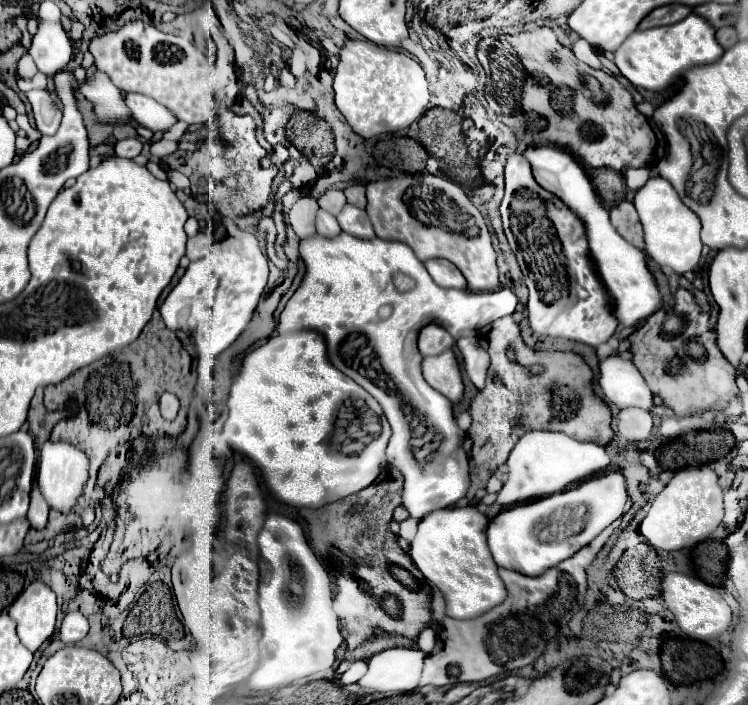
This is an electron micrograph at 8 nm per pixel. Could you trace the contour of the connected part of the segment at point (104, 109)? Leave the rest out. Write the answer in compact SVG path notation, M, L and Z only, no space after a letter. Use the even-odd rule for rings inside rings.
M94 72L90 80L80 86L80 92L94 102L94 112L102 122L128 122L130 110L124 104L122 92L112 86L104 72Z

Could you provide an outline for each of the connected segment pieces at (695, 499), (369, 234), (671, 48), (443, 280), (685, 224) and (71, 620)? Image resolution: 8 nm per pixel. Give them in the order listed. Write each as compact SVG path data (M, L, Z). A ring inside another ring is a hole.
M690 468L680 470L664 490L654 498L646 518L642 520L642 536L656 550L682 550L706 540L722 522L724 504L722 504L722 488L718 486L718 476L708 468ZM696 524L714 524L696 528Z
M346 204L336 218L338 218L342 230L348 232L348 234L352 234L352 236L356 236L356 238L368 240L368 238L374 238L376 236L366 210L362 210L362 208L356 208L352 204Z
M690 14L682 22L676 22L672 26L632 32L630 38L626 38L624 44L614 52L614 62L620 68L622 76L626 76L636 88L660 92L666 90L686 70L700 64L716 62L716 58L724 54L714 34L716 28L712 28L710 22L696 14Z
M426 260L426 270L442 288L466 288L466 278L448 260Z
M656 176L650 178L634 196L634 206L638 210L640 222L644 226L644 240L646 240L646 252L668 270L674 270L678 274L690 272L698 266L702 258L702 242L700 242L700 220L684 202L680 202L676 190L672 184L668 184L664 178Z
M68 612L60 626L60 640L64 644L76 644L88 634L88 620L80 612Z

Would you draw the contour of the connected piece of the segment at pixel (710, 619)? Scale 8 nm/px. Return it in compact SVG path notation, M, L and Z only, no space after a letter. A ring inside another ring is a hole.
M680 572L666 574L662 580L662 596L664 596L670 612L676 616L680 630L688 638L712 640L712 638L718 638L730 626L730 620L732 620L730 606L726 604L726 600L720 596L720 592L714 586L710 586L698 578L692 578L692 576L680 574Z

